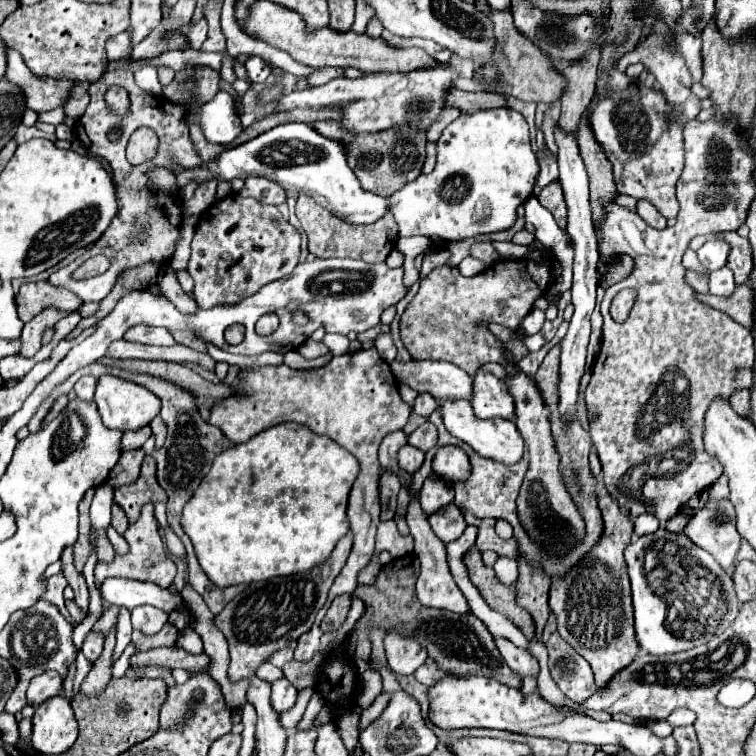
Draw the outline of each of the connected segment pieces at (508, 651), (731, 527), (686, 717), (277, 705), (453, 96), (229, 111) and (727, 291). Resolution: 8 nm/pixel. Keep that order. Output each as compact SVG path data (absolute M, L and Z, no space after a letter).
M494 637L494 643L512 671L516 671L520 675L538 675L538 661L528 649L516 647L504 637Z
M708 499L704 507L688 519L684 533L692 543L712 553L724 569L734 565L742 537L736 531L736 515L728 499Z
M676 709L670 717L668 717L668 723L672 727L680 727L680 725L692 725L696 721L696 715L688 709Z
M282 677L282 679L276 679L272 683L270 701L272 701L272 709L276 709L278 713L280 711L288 711L294 705L296 697L298 697L298 693L296 693L296 689L292 687L292 683L288 679Z
M448 89L446 107L456 107L460 113L476 113L480 109L504 107L504 99L494 93L466 93L460 89Z
M218 91L218 95L212 101L204 103L198 111L198 117L206 139L212 143L228 145L242 133L234 99L226 91Z
M728 267L716 269L710 273L710 293L718 295L718 297L730 297L736 289L732 271Z

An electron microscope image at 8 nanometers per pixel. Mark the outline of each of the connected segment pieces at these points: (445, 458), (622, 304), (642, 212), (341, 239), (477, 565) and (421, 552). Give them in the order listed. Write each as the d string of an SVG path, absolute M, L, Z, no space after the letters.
M446 445L436 451L432 459L432 469L438 477L456 483L456 481L464 481L470 475L470 461L460 447Z
M622 289L614 299L612 299L612 305L610 305L610 315L614 321L626 321L628 319L628 313L634 305L634 299L636 299L636 291L634 289Z
M640 199L636 203L636 213L654 229L664 229L666 227L666 219L656 211L656 207L650 203L650 201L644 201Z
M302 195L298 197L298 203L296 203L296 217L300 219L300 225L308 235L308 251L324 259L326 257L350 257L350 259L360 257L362 261L368 261L368 263L382 263L388 257L388 253L396 247L396 241L398 241L398 225L391 213L372 225L352 225L328 213L328 209L316 205L316 201L312 201L310 197Z
M470 547L466 551L464 565L468 569L468 577L470 577L472 585L478 589L482 599L494 611L500 611L502 615L512 619L514 625L520 627L520 631L524 633L526 639L532 639L536 627L532 623L532 615L526 609L520 609L520 605L516 605L516 587L514 585L508 587L508 585L500 583L494 569L486 567L482 563L480 551L476 547Z
M412 499L410 501L410 507L408 507L408 513L406 513L406 523L410 527L410 521L412 521L412 529L410 529L410 535L414 537L414 553L416 557L420 559L422 563L422 571L420 571L420 577L418 577L418 583L416 583L416 593L418 593L418 599L422 605L428 605L428 607L436 607L436 609L448 609L448 611L454 611L454 613L470 613L470 605L466 601L466 597L462 595L462 591L458 589L450 569L448 569L448 563L446 563L446 551L444 551L444 543L434 535L434 531L430 529L428 521L426 521L426 513L422 511L418 499Z

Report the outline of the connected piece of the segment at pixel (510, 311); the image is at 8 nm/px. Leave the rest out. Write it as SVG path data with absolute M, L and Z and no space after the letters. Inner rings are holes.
M504 259L476 277L464 277L458 273L456 267L450 265L436 267L434 271L430 271L428 277L422 279L418 293L402 315L402 343L412 355L412 359L444 359L464 369L468 375L472 375L480 365L490 361L500 363L504 367L514 365L529 353L522 340L516 337L512 341L500 343L500 339L496 339L496 335L492 335L488 329L476 327L476 321L492 321L520 335L522 319L532 311L534 301L544 295L548 287L550 261L538 265L528 259ZM500 349L506 349L510 357L500 353Z

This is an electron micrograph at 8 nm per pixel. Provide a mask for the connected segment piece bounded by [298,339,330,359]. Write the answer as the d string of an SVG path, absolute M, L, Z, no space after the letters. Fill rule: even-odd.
M306 341L306 343L302 343L300 345L300 349L298 349L304 357L308 357L308 359L316 359L316 357L320 357L320 355L326 355L326 353L330 353L322 343L316 343L316 341Z

